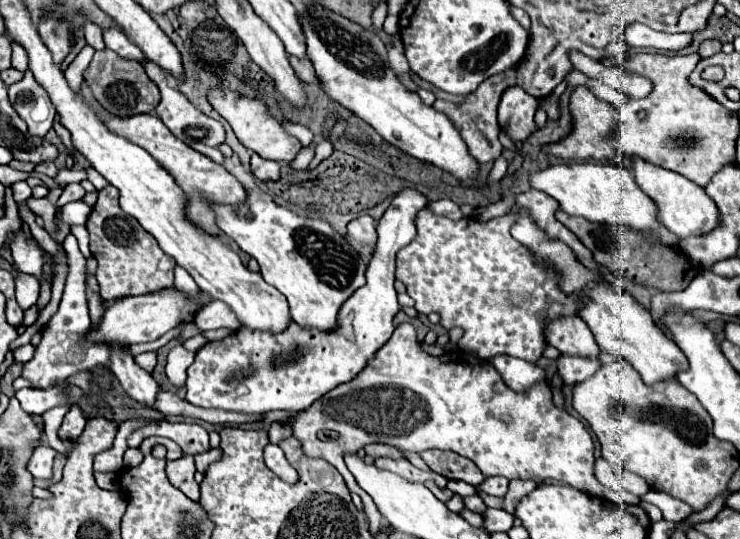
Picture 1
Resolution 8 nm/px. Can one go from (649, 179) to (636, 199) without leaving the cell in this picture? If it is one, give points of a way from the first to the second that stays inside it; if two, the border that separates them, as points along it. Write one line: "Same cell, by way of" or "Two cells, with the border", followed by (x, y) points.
Two cells, with the border (631, 170), (637, 185), (639, 185), (647, 197), (650, 197), (655, 202), (656, 220), (679, 239)

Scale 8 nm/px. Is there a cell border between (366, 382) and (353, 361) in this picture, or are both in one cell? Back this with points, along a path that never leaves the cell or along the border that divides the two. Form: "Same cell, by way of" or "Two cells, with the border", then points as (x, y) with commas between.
Two cells, with the border (315, 403), (325, 393), (330, 393), (341, 385), (355, 380), (355, 377), (364, 372), (367, 365), (374, 360), (379, 349), (391, 338), (396, 327)

